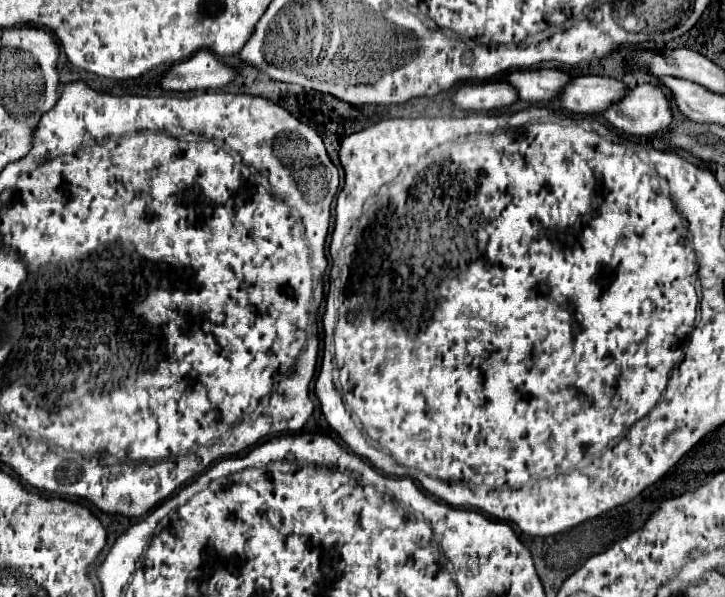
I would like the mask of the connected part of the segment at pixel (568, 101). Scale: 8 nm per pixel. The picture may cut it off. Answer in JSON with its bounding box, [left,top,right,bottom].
[556,77,626,115]

